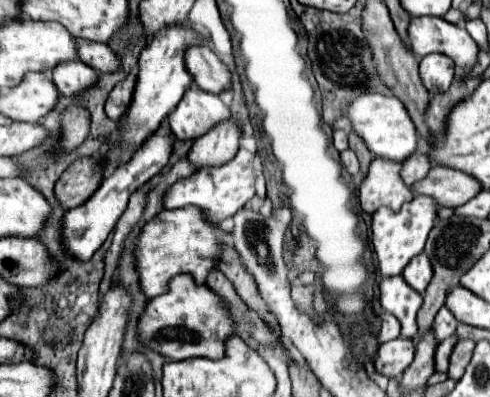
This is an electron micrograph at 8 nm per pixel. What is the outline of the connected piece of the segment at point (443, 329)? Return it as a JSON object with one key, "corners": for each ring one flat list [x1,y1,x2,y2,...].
{"corners":[[442,307,442,309,438,311,438,315,436,315,436,319,434,319,434,325,432,325,432,331,434,331,436,341,440,343,440,341,444,341,446,337,452,337,454,331,456,331,456,325,458,325,456,317,454,317,452,313,448,313,446,307]]}

